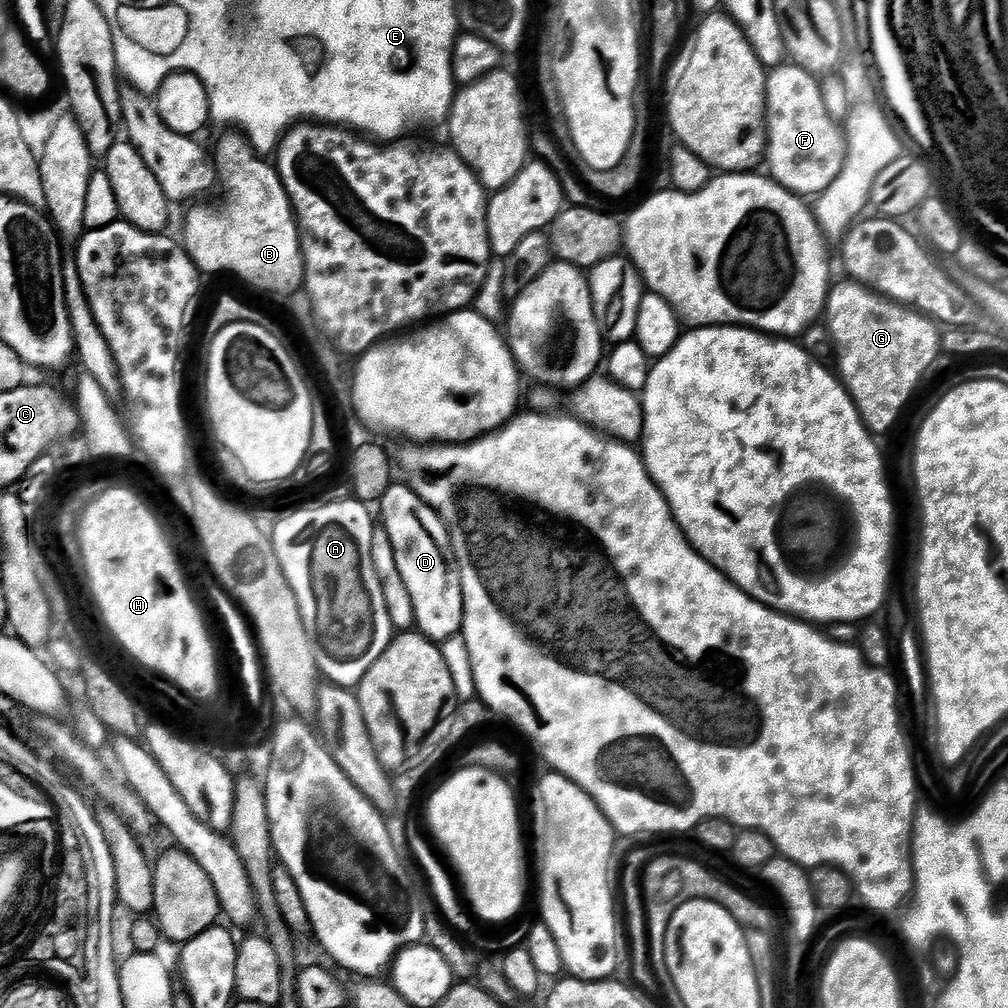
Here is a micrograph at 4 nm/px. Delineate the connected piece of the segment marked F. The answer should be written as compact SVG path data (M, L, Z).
M802 67L771 69L766 76L766 160L771 179L801 198L816 198L838 177L845 157L845 133L826 114L820 80Z

